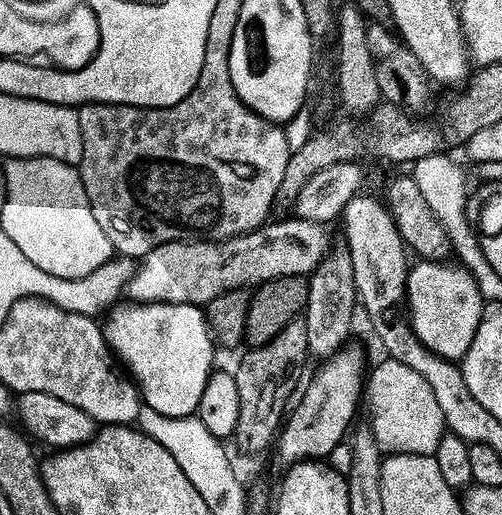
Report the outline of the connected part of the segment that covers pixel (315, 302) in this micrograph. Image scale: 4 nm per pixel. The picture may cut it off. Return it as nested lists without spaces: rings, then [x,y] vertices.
[[[346,248],[329,251],[318,267],[309,275],[308,302],[304,305],[305,329],[308,330],[308,354],[326,360],[349,340],[352,318],[358,308],[352,260]]]

